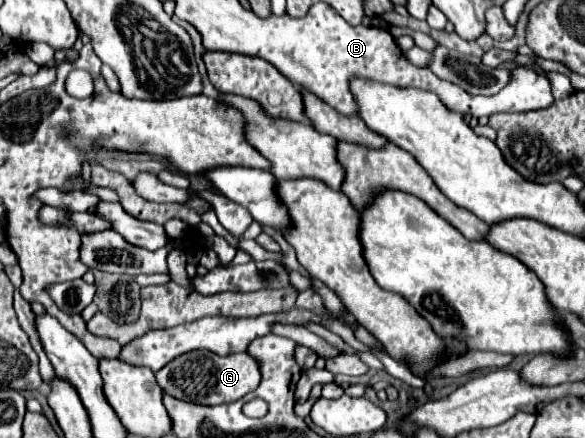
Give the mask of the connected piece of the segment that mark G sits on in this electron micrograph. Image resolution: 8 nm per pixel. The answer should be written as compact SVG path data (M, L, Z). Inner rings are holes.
M203 349L179 355L171 363L167 363L167 367L163 367L163 371L155 373L155 377L157 377L159 387L163 387L165 393L169 393L177 399L201 403L201 405L233 403L233 401L245 397L247 393L255 391L255 387L261 381L257 361L249 353L235 353L235 355L219 357L219 355L203 351Z

